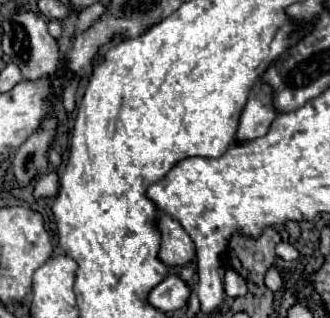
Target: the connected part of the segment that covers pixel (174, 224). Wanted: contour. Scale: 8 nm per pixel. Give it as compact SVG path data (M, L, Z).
M163 212L159 214L157 224L163 236L159 258L169 266L183 266L191 262L195 256L195 244L191 236L185 232L185 228L175 218Z

